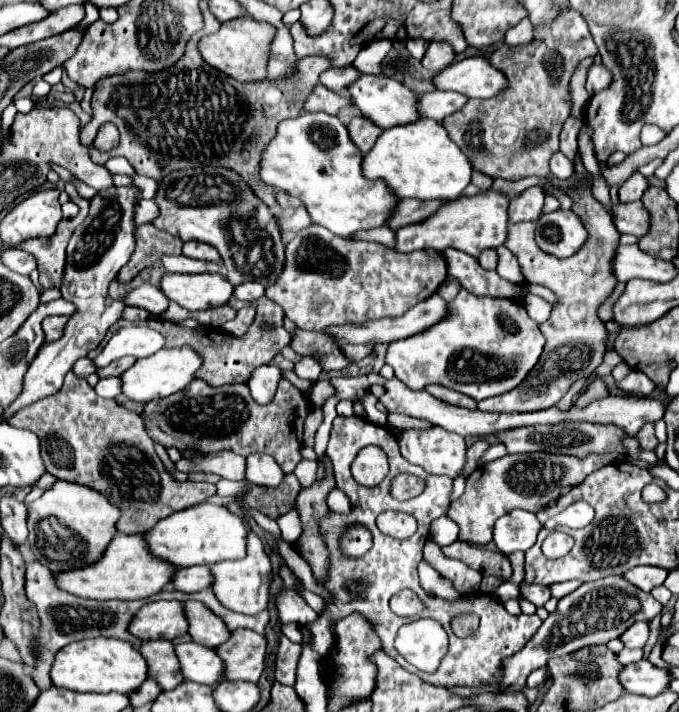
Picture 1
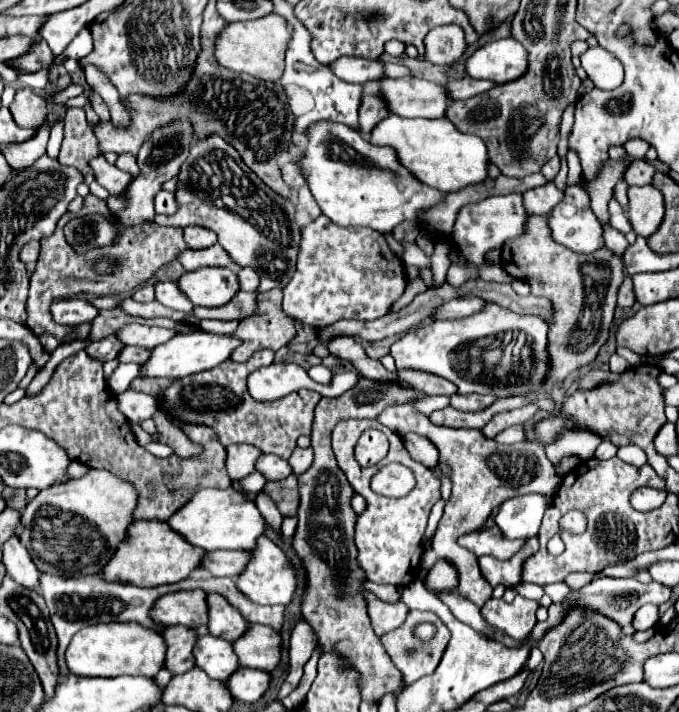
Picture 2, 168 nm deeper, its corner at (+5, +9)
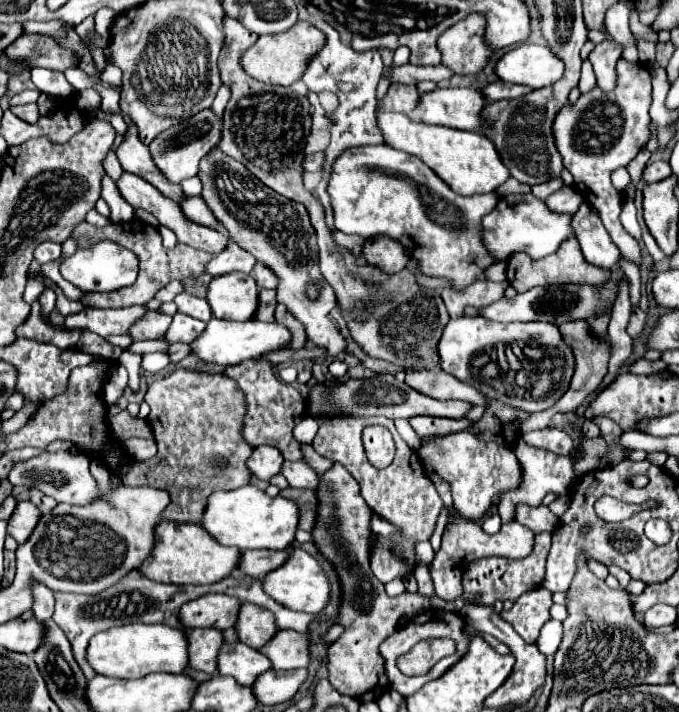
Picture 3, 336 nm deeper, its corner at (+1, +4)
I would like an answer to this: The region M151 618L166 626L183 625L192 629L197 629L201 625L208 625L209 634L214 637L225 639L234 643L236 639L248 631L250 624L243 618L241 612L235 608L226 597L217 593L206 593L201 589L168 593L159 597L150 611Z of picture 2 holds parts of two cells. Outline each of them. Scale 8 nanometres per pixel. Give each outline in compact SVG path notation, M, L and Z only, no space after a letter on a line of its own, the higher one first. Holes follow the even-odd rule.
M201 589L163 595L151 608L151 618L166 626L183 625L197 629L208 625L207 595Z
M208 593L208 632L214 637L234 643L248 631L250 624L243 618L226 597L217 593Z

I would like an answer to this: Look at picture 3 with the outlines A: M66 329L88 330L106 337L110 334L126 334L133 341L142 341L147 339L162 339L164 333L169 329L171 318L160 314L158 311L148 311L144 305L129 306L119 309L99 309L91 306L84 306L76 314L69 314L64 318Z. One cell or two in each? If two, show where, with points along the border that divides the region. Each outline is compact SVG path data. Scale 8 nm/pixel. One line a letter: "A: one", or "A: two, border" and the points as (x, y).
A: two, border (147, 310), (136, 321), (126, 333)

